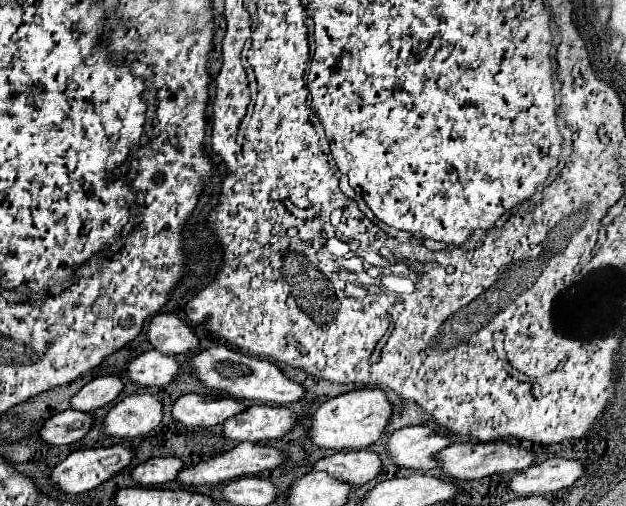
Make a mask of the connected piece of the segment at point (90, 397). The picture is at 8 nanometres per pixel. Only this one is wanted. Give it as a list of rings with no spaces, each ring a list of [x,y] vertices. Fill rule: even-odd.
[[[106,375],[90,381],[80,389],[78,395],[72,397],[70,407],[78,411],[96,411],[108,403],[112,403],[124,391],[124,381],[116,375]]]

